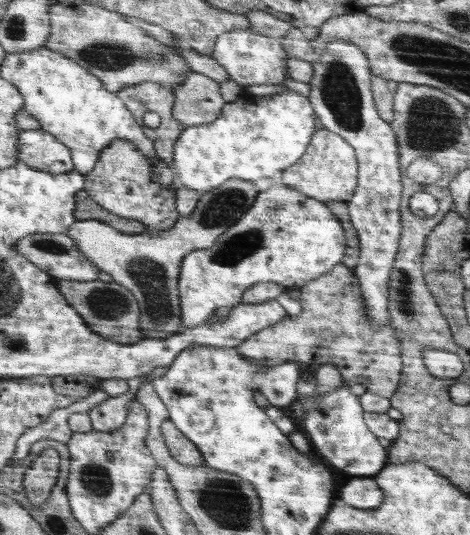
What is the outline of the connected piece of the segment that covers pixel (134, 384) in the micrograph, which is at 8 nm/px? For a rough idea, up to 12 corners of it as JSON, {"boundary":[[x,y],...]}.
{"boundary":[[152,375],[129,379],[128,394],[110,394],[88,410],[93,430],[121,428],[140,386]]}

